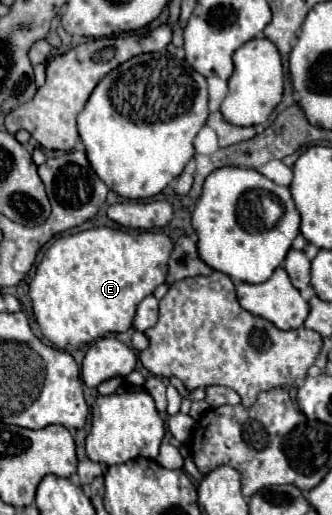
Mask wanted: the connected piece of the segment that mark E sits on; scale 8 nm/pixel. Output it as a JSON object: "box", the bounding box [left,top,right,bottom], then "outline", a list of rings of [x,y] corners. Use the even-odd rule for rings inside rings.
{"box":[30,226,172,348],"outline":[[[107,226],[60,237],[46,250],[30,282],[30,298],[42,334],[58,348],[82,348],[108,332],[126,332],[132,326],[136,306],[166,280],[172,240],[158,231],[124,230]]]}

